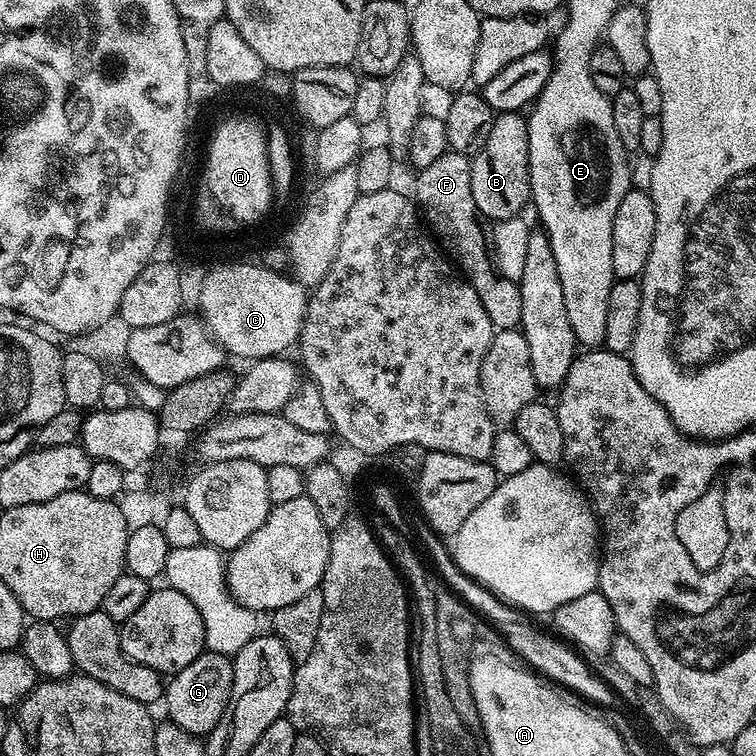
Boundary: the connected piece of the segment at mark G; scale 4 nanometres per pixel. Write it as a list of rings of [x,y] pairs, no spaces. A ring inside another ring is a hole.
[[[206,650],[201,656],[194,658],[194,662],[190,662],[190,666],[175,673],[167,681],[162,697],[163,703],[168,703],[167,719],[173,724],[182,726],[182,730],[186,730],[190,734],[207,738],[214,730],[214,726],[218,726],[218,722],[230,702],[233,686],[232,657]]]

